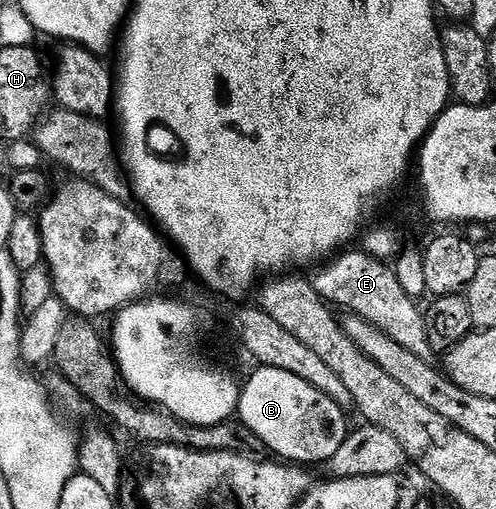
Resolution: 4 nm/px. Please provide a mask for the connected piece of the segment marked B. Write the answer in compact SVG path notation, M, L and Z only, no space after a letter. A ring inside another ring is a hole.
M258 367L256 371L241 388L240 422L258 435L266 449L282 461L297 466L328 462L351 431L351 425L345 421L346 409L311 386L311 382L287 374L287 370Z

